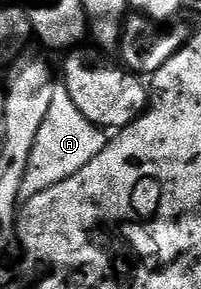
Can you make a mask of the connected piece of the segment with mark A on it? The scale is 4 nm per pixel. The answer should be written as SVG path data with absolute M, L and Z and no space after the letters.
M62 83L56 84L51 106L41 123L41 131L37 131L33 151L29 154L29 167L25 167L25 179L21 179L20 202L33 199L33 195L41 195L41 191L49 191L49 187L69 179L69 175L77 175L77 171L81 171L85 163L101 155L108 140L108 134L104 130L89 123L89 119L85 119L85 115L77 111L77 106L66 87Z

